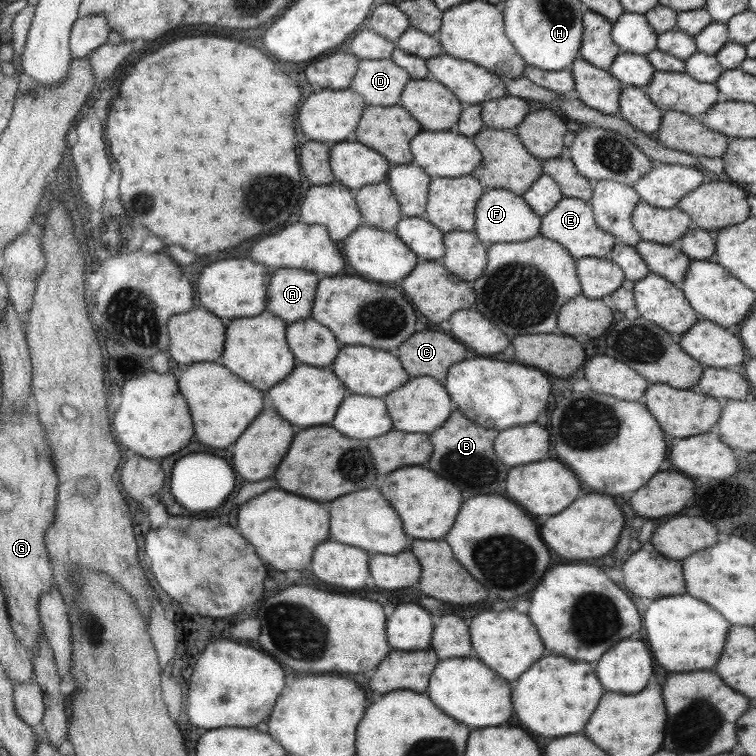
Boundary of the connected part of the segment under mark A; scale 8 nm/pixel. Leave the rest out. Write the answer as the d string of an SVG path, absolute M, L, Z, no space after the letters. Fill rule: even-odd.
M273 270L267 285L267 310L286 324L305 318L311 312L319 276L308 270Z

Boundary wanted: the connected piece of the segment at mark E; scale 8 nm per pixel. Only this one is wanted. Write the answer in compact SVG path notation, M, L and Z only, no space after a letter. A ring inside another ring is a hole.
M563 197L540 220L539 234L558 242L574 259L581 257L605 258L616 238L599 229L593 218L590 204L578 198Z

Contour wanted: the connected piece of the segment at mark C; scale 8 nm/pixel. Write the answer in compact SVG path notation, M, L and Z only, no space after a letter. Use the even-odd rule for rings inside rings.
M414 332L401 346L399 355L403 370L410 378L428 376L445 383L447 369L463 360L465 346L443 332Z

